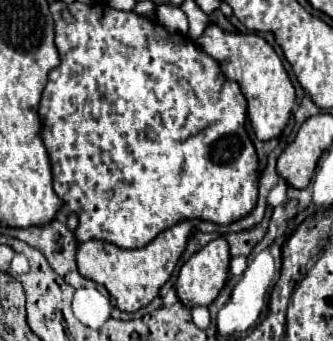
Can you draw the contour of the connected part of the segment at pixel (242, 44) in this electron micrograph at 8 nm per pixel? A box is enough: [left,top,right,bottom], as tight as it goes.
[196,24,296,140]

